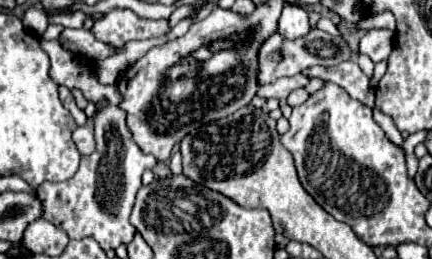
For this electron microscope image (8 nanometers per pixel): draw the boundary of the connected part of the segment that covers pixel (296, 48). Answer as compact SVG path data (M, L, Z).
M311 29L305 37L299 37L295 41L283 39L279 33L273 33L273 37L269 37L267 41L261 43L261 49L257 53L257 61L259 61L257 83L267 85L279 77L293 77L313 65L331 67L331 65L339 65L341 61L347 61L347 59L351 59L351 49L349 49L347 41L343 37L333 37L321 29Z

